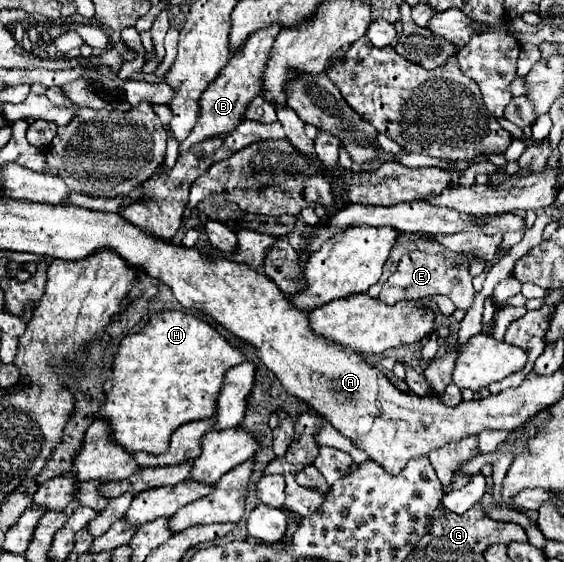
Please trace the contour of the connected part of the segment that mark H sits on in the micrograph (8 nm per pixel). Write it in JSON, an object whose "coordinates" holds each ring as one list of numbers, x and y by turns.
{"coordinates":[[164,311,164,313,158,313,150,319,150,323,140,331,140,333,134,333,134,335,128,335,122,339,120,343,120,349,116,353,116,359,114,359,114,373,112,373,112,383,114,387,110,387,110,391,106,391,106,397,104,397,104,403,102,403,102,411,98,413,98,419,108,419,110,421,110,427,112,427,112,435,114,439,126,447,130,453,134,451,148,451,148,453,162,453,162,451,168,451,168,445,170,445,170,435,184,423,190,423,190,421,196,421,196,419,208,419,214,415,216,411,216,395,220,395,220,387,224,385,224,375,230,367,236,367,238,363,244,363,246,357,240,349,236,349,234,345,230,345,210,323,202,321,200,317,196,315,190,315,190,313,182,313,182,311]]}

